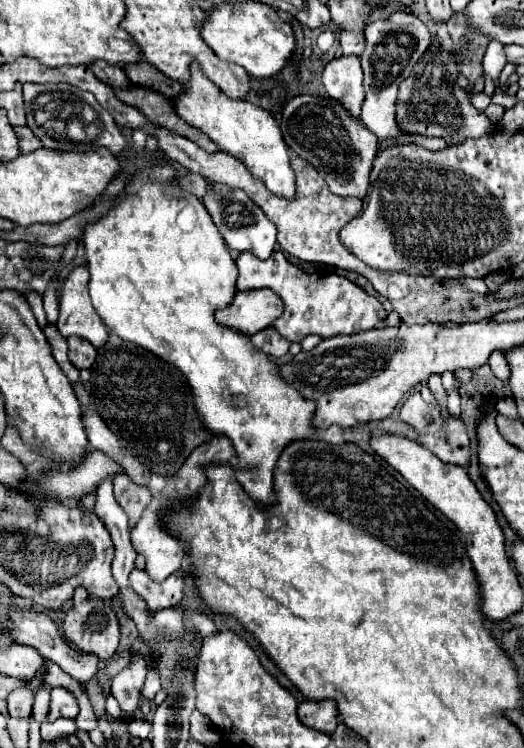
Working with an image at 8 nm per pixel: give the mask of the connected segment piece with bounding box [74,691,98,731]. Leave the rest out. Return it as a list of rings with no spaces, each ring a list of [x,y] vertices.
[[[82,691],[82,695],[76,697],[76,699],[78,699],[78,705],[80,705],[80,713],[78,713],[78,717],[74,719],[76,725],[78,725],[80,729],[84,729],[84,731],[96,729],[96,727],[98,727],[98,719],[96,719],[96,715],[94,715],[94,709],[92,709],[90,701],[88,701],[88,695]]]

